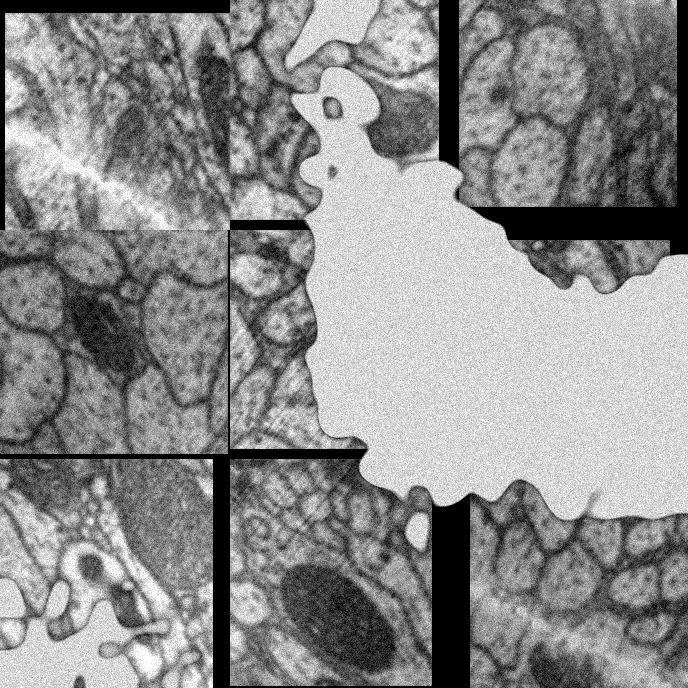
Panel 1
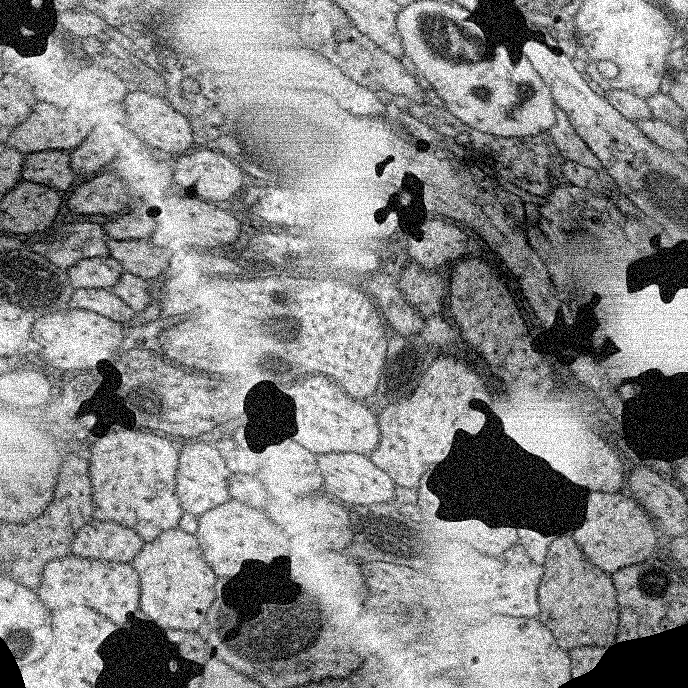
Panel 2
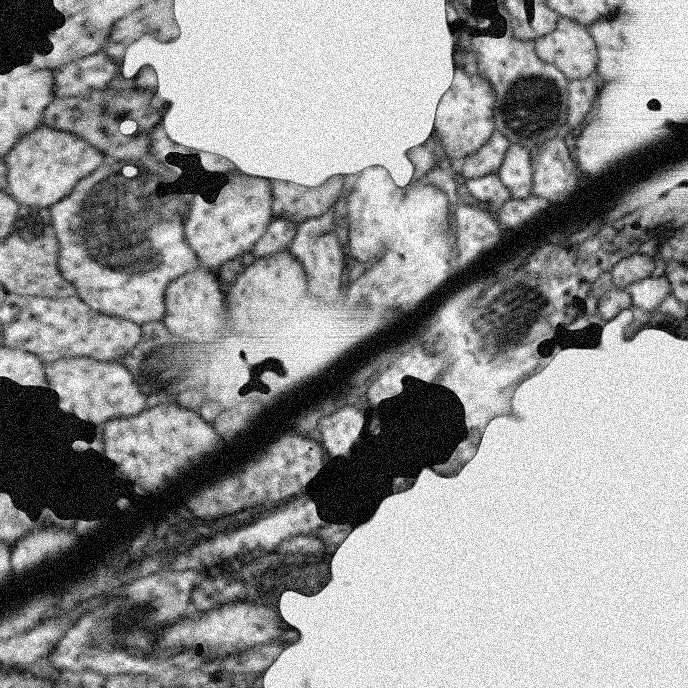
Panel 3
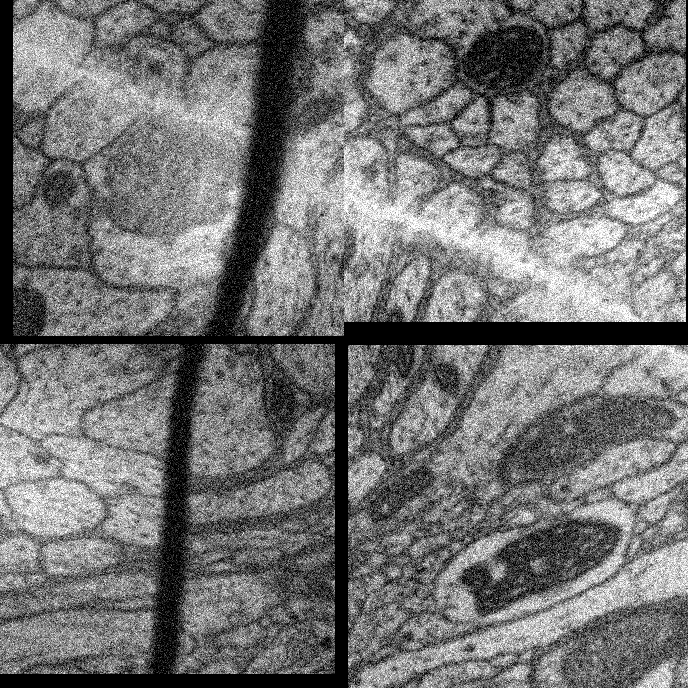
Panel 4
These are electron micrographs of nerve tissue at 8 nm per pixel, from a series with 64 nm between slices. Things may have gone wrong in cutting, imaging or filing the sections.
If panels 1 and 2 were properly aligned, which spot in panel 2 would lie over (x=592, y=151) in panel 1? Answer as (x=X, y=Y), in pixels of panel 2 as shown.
(x=659, y=498)

